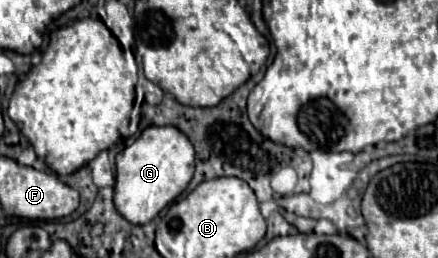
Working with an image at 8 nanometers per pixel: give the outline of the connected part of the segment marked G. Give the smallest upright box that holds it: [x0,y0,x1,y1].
[113,127,195,225]

